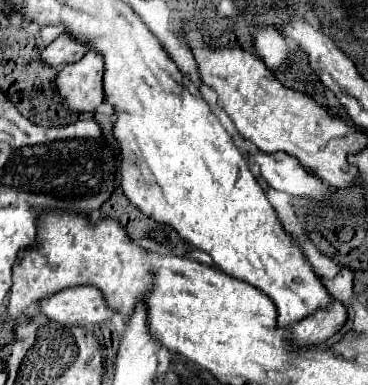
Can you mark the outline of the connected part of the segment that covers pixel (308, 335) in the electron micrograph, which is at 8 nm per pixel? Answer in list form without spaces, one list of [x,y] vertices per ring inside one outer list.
[[[333,301],[327,309],[319,309],[313,315],[291,325],[291,341],[293,345],[319,345],[333,337],[345,325],[349,313],[347,305],[341,301]]]

